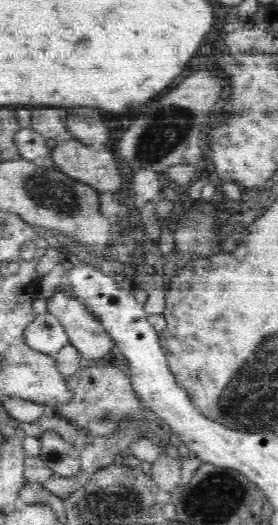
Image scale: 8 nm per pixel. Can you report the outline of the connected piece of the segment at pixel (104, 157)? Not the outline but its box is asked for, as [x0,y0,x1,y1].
[51,139,121,192]

